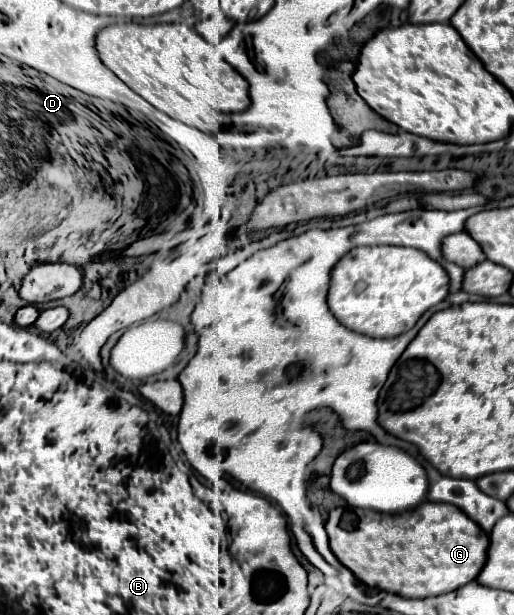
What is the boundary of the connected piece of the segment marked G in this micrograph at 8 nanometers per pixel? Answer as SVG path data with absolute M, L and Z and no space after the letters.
M424 501L422 507L406 511L402 515L382 515L378 511L336 507L330 511L326 531L330 537L332 553L362 583L366 583L368 587L376 587L412 599L448 593L454 591L456 587L462 587L464 583L474 581L486 563L486 549L490 543L488 535L472 519L468 519L464 511L458 511L458 507L448 503L430 503L430 501Z

